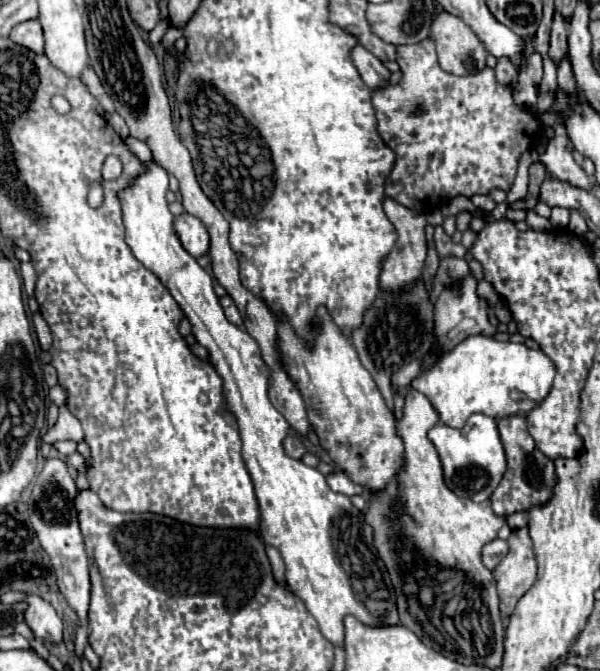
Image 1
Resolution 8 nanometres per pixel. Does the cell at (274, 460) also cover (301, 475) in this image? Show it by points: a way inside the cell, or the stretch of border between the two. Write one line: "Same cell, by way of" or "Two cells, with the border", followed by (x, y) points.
Same cell, by way of (273, 463)

